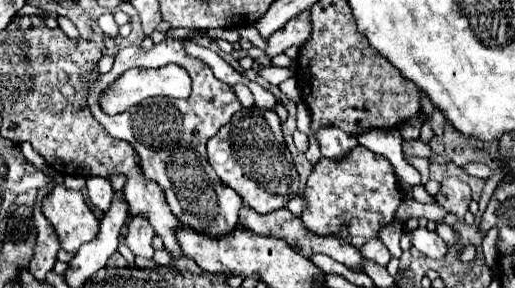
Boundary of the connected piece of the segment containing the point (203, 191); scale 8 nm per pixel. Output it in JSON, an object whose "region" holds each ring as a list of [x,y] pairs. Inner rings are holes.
{"region":[[[165,39],[163,43],[155,45],[151,51],[143,51],[139,47],[121,49],[115,55],[113,69],[105,75],[99,75],[95,85],[91,85],[89,93],[89,109],[93,117],[109,131],[109,135],[127,141],[141,159],[143,175],[149,181],[155,181],[167,197],[167,203],[173,215],[189,229],[209,237],[225,237],[231,235],[237,227],[237,215],[243,207],[241,197],[219,177],[215,177],[209,161],[205,143],[241,109],[235,93],[227,83],[221,83],[213,71],[199,59],[189,57],[183,51],[179,39]],[[138,63],[138,64],[135,64]],[[169,63],[177,63],[187,69],[193,79],[193,91],[187,99],[165,99],[153,97],[147,99],[119,115],[107,115],[101,111],[99,97],[105,89],[109,88],[123,71],[131,68],[158,68]]]}

